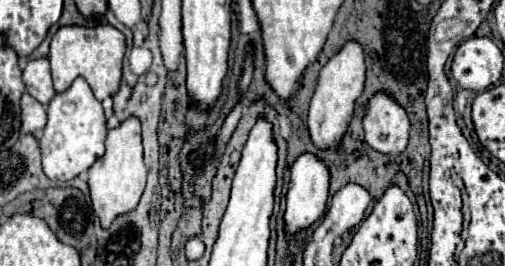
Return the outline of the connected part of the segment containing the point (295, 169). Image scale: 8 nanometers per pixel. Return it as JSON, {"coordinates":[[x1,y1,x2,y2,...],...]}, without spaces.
{"coordinates":[[303,153,291,167,291,185,287,191,287,207,285,207,285,233,295,237,301,229,309,229,323,213,329,197,329,171,321,159,311,153]]}

